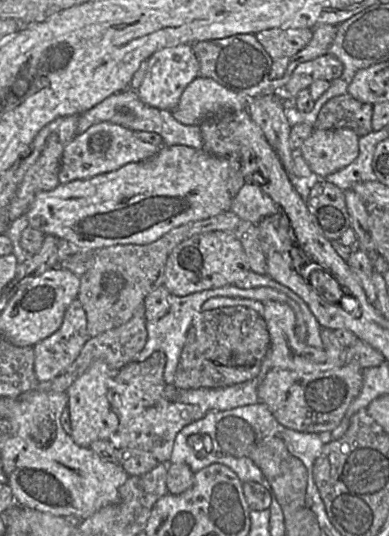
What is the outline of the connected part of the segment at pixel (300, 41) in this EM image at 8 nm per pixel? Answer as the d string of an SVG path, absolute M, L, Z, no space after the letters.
M270 28L255 36L272 59L270 77L276 79L283 76L291 57L311 41L313 29Z

